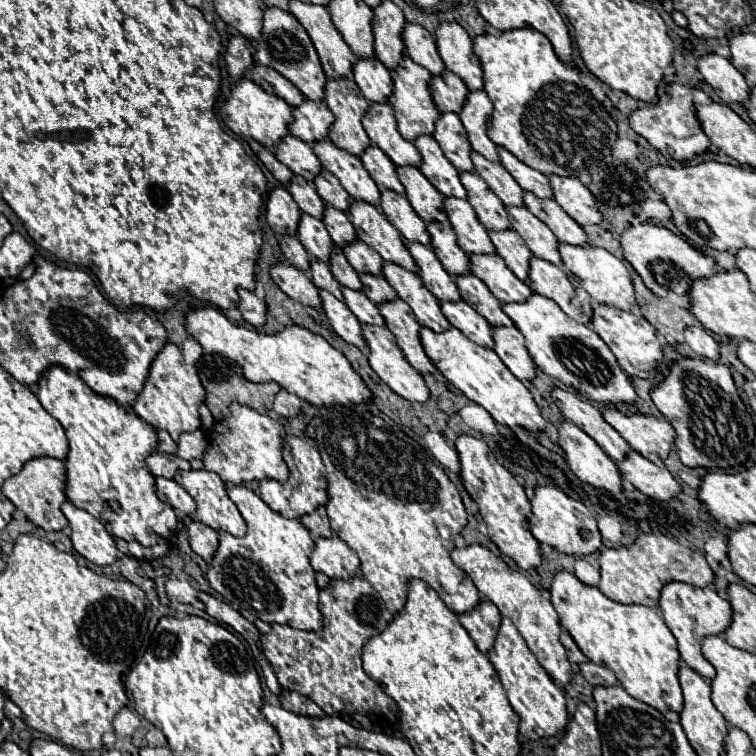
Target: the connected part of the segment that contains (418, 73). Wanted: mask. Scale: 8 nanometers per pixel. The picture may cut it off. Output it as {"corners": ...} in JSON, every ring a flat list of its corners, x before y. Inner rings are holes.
{"corners":[[404,56,400,66,394,70,392,76,394,76,394,92,392,92,388,102,394,106,394,114,396,114,396,120,398,120,398,130,404,136,404,140,414,142,422,134,432,134,436,116,440,116,440,112,438,112,438,108,432,100,430,88,428,88,430,80,432,80,432,74,426,68,420,68,410,56]]}

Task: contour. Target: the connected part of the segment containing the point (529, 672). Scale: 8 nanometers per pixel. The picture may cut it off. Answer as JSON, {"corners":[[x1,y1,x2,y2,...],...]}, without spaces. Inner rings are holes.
{"corners":[[502,618,496,642,494,642,492,650,488,652,488,660,492,662,494,670,498,672,498,678,508,694,512,708,520,716,520,734,522,736,526,736,530,740,548,738,548,736,558,734,566,726,568,712,566,712,564,692,554,684,554,680,538,664,536,656,530,652,530,648,526,646,524,638,518,634,518,630,510,618]]}

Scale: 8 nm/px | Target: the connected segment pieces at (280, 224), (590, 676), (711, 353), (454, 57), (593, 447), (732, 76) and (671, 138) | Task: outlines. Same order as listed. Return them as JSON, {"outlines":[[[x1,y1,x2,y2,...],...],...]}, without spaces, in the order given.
{"outlines":[[[274,188,270,192,266,204,266,220,276,234,296,236,300,216,302,212,286,188]],[[584,662,584,664,578,664,578,670,592,686,612,686,612,684,618,684,618,678,606,666,598,666,594,662]],[[690,326,690,328,686,328,684,336,686,336,686,344,700,358,708,358,712,362,718,362,718,358,720,358,720,344,702,326]],[[456,22,440,24,436,30,436,44,446,68,458,74,466,82,468,90,484,88,480,62,474,58,472,50,472,40,460,24]],[[564,422,560,426,560,446,566,452,568,466,582,482,594,488,604,488,608,492,622,490,622,478,616,464,576,424]],[[706,54,698,62,698,70,704,82,714,88,722,102,742,104,744,100,748,100,750,86,746,84,742,72,736,70,728,58,722,58,718,54]],[[668,84,668,92,664,92,654,106,646,106,640,110,634,110,630,116,630,126,634,132,644,136,656,150,660,150,662,156,670,156,678,162,692,160,694,156,706,152,710,148,710,140,704,134,692,102,692,88,682,84]]]}

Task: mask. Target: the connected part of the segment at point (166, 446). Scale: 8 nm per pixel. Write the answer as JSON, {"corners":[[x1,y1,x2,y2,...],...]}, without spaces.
{"corners":[[158,430,158,446,156,446,156,452,160,454,176,454,176,442,170,438,170,434,166,430]]}

